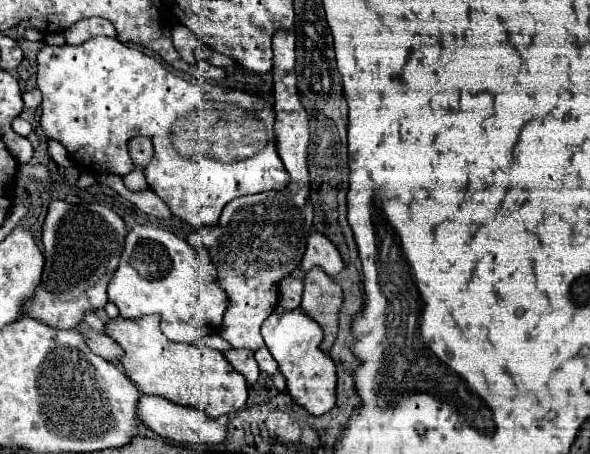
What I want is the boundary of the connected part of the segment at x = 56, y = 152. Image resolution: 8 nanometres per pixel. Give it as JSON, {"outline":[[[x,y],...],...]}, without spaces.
{"outline":[[[48,141],[48,153],[58,166],[68,168],[73,165],[73,161],[71,157],[69,157],[69,153],[67,153],[65,147],[63,147],[63,145],[61,145],[58,141]]]}

